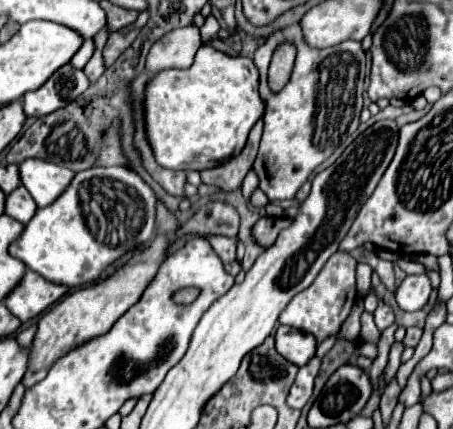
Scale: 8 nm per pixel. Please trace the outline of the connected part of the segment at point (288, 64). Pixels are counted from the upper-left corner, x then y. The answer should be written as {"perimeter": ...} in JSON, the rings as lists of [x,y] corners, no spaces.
{"perimeter":[[[282,42],[274,52],[268,68],[268,86],[272,92],[280,92],[286,86],[292,74],[294,58],[296,58],[296,46],[292,42]]]}

